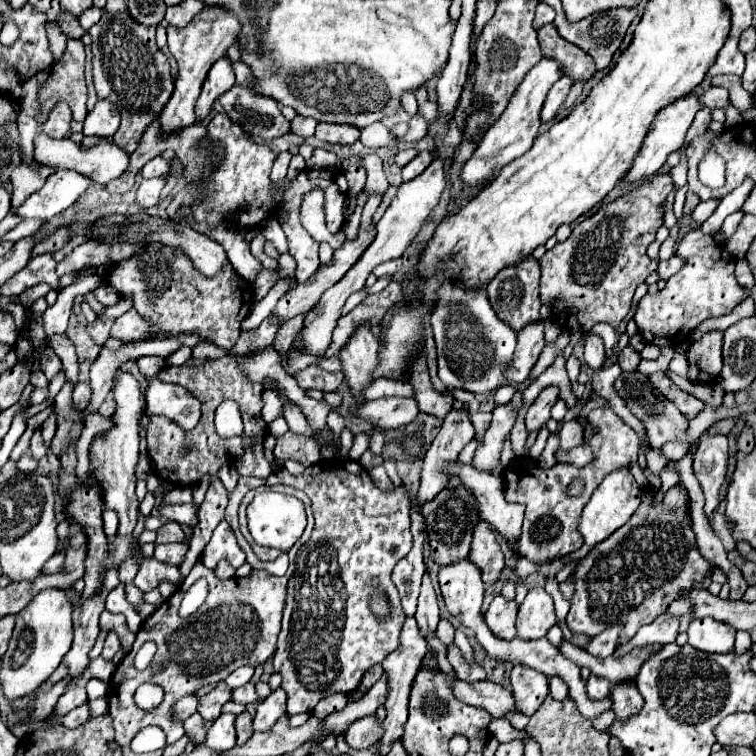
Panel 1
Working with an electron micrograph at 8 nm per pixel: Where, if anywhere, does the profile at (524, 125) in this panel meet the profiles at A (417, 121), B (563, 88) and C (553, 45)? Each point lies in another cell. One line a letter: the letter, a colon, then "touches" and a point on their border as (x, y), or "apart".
A: apart
B: touches (546, 96)
C: touches (557, 62)

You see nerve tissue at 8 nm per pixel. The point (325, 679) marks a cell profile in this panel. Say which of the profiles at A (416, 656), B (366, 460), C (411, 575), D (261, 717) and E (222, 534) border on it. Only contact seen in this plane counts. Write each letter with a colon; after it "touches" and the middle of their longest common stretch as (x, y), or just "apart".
A: touches (398, 640)
B: touches (362, 465)
C: touches (402, 558)
D: touches (286, 698)
E: touches (228, 523)

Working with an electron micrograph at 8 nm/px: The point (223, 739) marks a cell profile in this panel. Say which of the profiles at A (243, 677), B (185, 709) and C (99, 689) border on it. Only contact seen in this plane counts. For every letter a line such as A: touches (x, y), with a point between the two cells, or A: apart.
A: apart
B: apart
C: apart

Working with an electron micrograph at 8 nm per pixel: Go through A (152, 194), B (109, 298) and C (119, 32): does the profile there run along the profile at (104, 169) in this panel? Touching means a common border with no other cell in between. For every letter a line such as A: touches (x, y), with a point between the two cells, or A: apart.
A: apart
B: apart
C: touches (121, 148)

